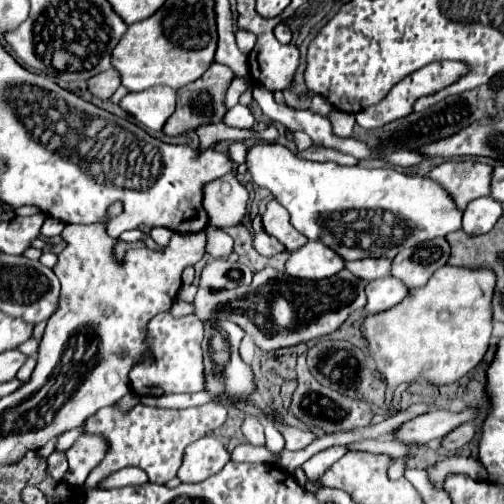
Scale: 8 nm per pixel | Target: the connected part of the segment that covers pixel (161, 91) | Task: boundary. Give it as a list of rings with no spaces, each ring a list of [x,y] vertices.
[[[151,88],[129,92],[119,106],[149,130],[161,130],[175,110],[175,92],[171,88]]]

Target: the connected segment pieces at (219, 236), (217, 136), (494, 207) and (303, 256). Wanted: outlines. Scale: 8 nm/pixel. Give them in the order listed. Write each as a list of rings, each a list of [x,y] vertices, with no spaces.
[[[207,228],[207,254],[213,258],[229,258],[233,254],[233,238],[221,228]]]
[[[223,122],[199,126],[197,134],[199,134],[199,140],[201,140],[199,152],[205,152],[209,146],[213,146],[219,140],[245,140],[247,138],[247,130],[237,130],[237,128],[223,124]]]
[[[491,196],[471,200],[471,204],[467,204],[463,212],[463,232],[471,236],[485,234],[493,228],[499,216],[501,216],[501,204]]]
[[[307,242],[303,248],[291,252],[289,260],[285,262],[285,272],[293,278],[305,280],[323,280],[335,276],[345,266],[335,252],[319,242]]]

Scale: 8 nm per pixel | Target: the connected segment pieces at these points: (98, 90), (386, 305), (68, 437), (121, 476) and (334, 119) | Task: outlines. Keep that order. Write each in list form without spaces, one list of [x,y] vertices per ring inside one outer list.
[[[115,68],[99,72],[97,76],[93,76],[89,80],[89,92],[101,100],[109,100],[119,86],[121,86],[121,80],[119,80],[119,72],[115,72]]]
[[[393,276],[373,280],[365,286],[365,296],[367,296],[365,312],[369,316],[385,312],[395,304],[399,304],[405,298],[405,294],[407,294],[407,288],[403,288],[403,284],[399,284],[399,280],[395,280]]]
[[[79,426],[61,435],[57,441],[55,451],[65,452],[75,443],[77,438],[79,438],[79,436],[81,436],[82,434],[83,434],[83,426]]]
[[[123,468],[111,474],[109,478],[105,478],[99,486],[107,490],[107,488],[121,488],[121,486],[139,486],[139,484],[145,484],[147,480],[149,478],[141,468]]]
[[[333,110],[329,114],[329,120],[333,124],[333,132],[335,134],[339,134],[339,136],[351,136],[353,134],[353,124],[355,124],[355,116],[353,114]]]

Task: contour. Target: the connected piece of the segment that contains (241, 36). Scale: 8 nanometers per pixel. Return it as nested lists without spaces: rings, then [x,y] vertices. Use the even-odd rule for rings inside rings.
[[[237,30],[237,46],[239,46],[239,50],[243,52],[243,54],[249,54],[251,52],[251,48],[253,48],[253,44],[255,44],[255,38],[249,34],[249,32],[243,32],[243,30]]]

